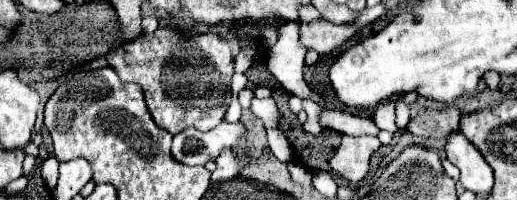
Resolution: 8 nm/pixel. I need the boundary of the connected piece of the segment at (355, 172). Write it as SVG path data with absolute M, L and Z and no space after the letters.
M376 136L342 137L340 147L334 151L328 161L330 169L346 177L352 183L358 183L368 173L370 155L377 151L382 143Z

